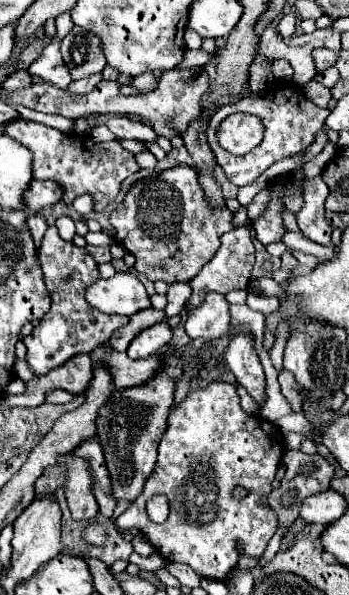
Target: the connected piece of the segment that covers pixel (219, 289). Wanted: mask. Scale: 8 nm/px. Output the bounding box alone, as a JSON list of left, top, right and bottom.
[186,225,254,309]

